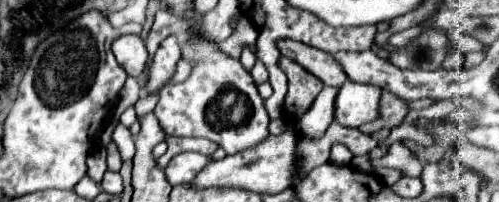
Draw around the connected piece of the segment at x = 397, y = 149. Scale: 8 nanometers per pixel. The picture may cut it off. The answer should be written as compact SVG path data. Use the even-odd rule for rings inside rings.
M392 144L390 152L384 158L370 160L373 167L396 168L406 176L418 176L420 174L420 164L414 158L414 154L402 146L402 144Z

